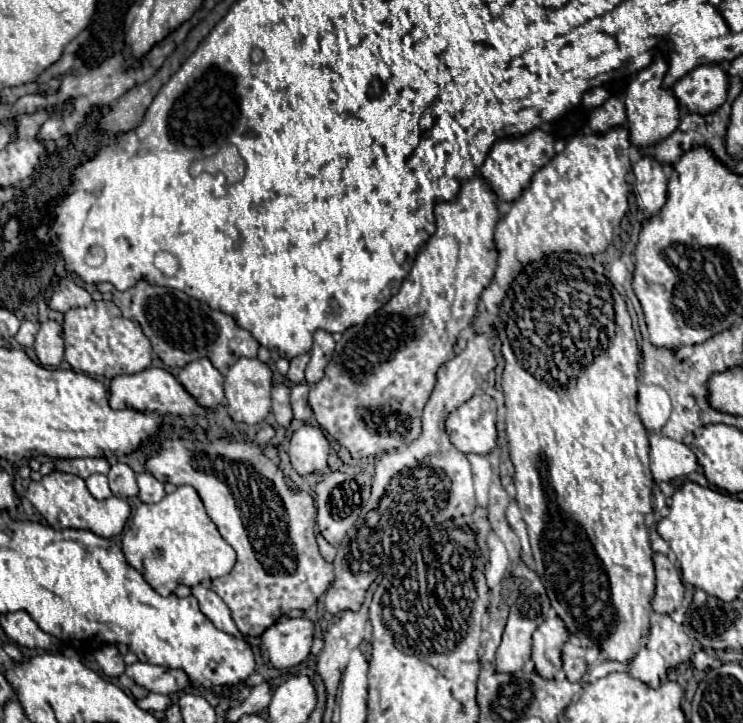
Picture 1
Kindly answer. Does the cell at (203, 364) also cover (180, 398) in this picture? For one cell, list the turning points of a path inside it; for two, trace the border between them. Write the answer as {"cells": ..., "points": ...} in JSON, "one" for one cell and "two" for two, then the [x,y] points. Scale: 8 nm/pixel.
{"cells":"two","points":[[177,377],[182,387],[190,393],[196,400],[196,403],[209,412]]}

